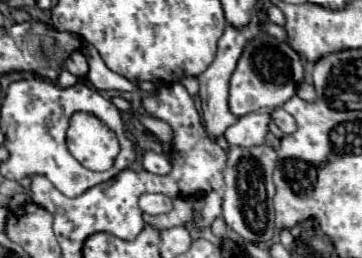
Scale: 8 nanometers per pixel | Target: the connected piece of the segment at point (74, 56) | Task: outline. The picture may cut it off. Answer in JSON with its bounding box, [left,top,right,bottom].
[65,49,89,79]

